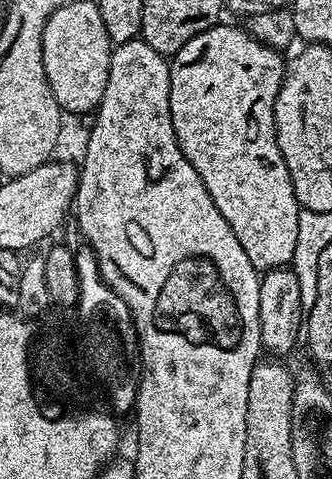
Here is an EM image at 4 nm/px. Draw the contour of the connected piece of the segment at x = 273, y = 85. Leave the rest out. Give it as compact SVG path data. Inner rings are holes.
M220 24L193 36L193 40L189 40L189 44L185 44L185 48L178 50L169 62L171 68L169 108L173 116L173 128L181 152L187 157L189 164L193 164L193 168L197 168L197 176L201 176L209 196L213 196L213 204L217 204L217 212L221 212L221 216L225 216L229 228L233 228L233 236L237 236L241 248L245 248L245 256L249 256L249 264L253 264L253 268L260 272L281 270L291 266L297 241L298 216L301 211L297 196L293 192L289 168L285 168L285 160L281 156L281 148L277 144L277 136L275 135L275 101L277 100L277 92L283 87L285 69L285 58L283 57L284 55L280 51L261 44L254 36L247 33L246 29L239 27L238 30L235 26Z

